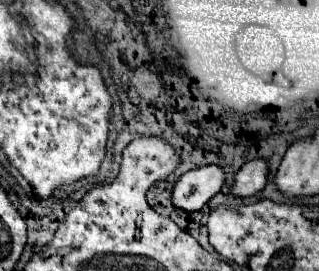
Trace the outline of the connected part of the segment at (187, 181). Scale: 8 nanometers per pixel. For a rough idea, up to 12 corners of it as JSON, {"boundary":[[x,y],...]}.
{"boundary":[[221,165],[187,171],[173,205],[199,211],[225,185]]}

